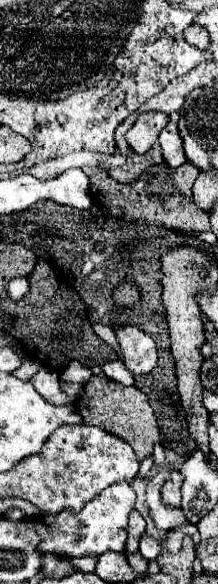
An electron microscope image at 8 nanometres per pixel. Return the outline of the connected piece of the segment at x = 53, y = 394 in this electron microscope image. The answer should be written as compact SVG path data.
M41 367L37 371L37 375L31 379L33 387L37 389L37 393L47 399L49 403L55 403L55 405L69 405L69 397L59 389L59 375L53 373L51 369L47 367Z

